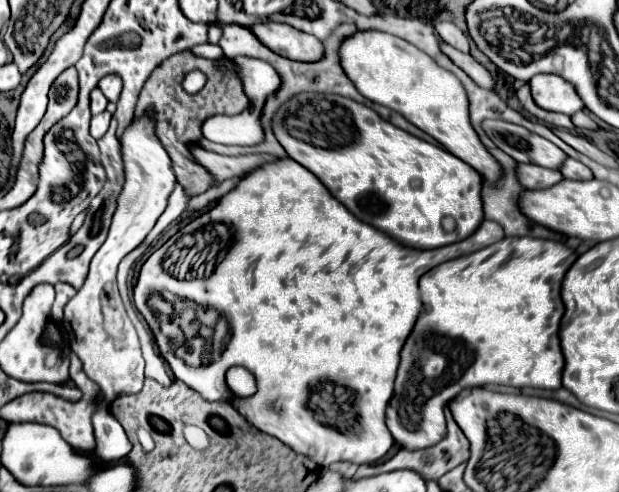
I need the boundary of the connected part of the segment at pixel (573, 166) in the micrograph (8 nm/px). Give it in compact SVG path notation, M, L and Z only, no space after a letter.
M565 159L563 165L559 167L559 173L565 177L565 179L593 179L593 173L589 167L585 167L583 163L575 161L575 159Z

